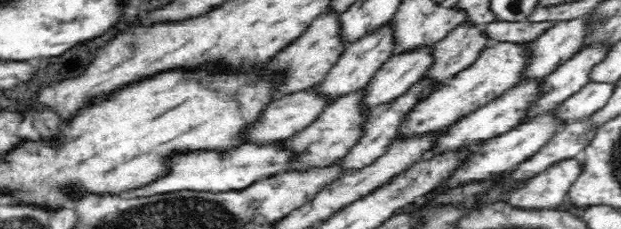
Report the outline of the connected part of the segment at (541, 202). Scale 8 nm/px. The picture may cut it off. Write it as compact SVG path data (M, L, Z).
M578 158L564 159L526 180L519 188L509 191L504 201L517 209L558 209L559 205L566 206L566 191L579 173L581 173L581 166Z

